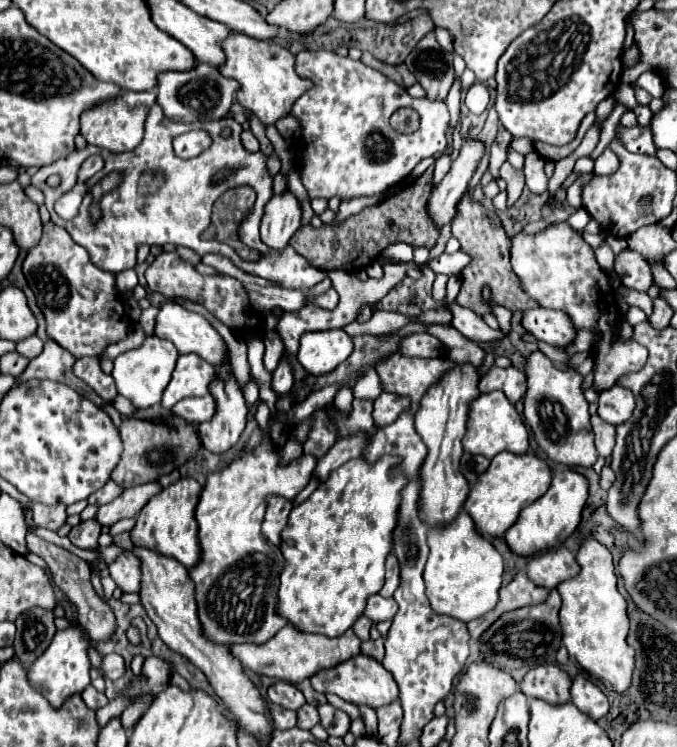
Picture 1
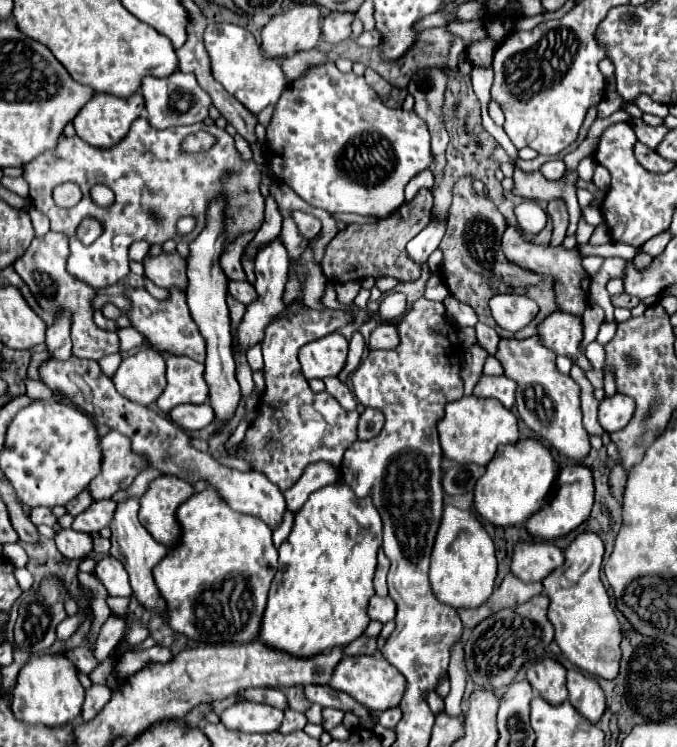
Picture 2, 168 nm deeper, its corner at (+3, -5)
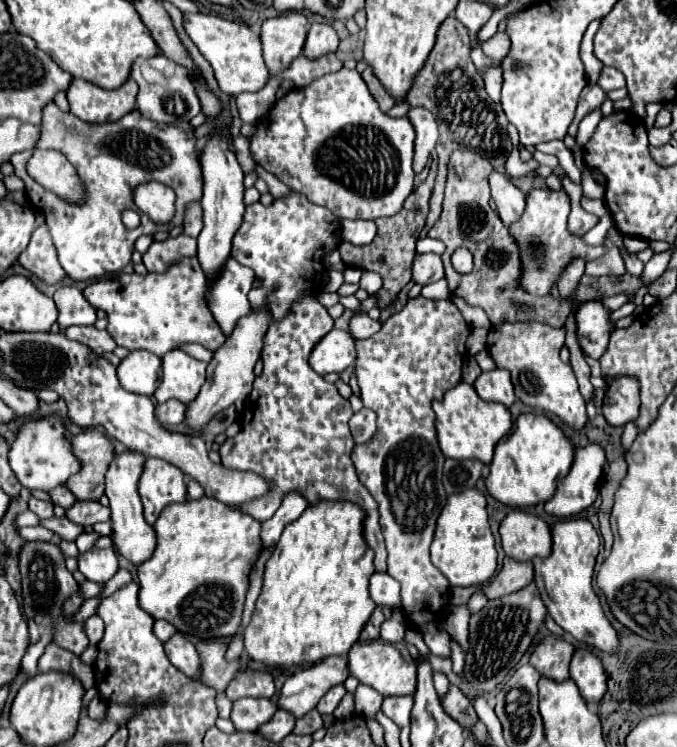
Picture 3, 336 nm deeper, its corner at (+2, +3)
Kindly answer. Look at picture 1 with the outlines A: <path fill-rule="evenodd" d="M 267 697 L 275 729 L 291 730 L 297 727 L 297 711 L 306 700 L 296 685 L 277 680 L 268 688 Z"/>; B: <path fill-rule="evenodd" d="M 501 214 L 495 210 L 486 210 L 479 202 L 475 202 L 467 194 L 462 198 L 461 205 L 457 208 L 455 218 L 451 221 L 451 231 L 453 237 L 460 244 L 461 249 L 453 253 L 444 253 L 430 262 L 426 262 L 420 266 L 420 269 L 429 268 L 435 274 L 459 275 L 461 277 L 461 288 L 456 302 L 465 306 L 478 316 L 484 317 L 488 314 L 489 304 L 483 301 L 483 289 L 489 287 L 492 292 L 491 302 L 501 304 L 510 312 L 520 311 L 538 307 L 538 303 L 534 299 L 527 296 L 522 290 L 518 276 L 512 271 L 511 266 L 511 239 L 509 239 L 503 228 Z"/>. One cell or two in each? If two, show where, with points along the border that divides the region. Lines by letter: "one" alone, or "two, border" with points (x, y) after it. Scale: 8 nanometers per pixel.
A: two, border (269, 703), (283, 707), (296, 711)
B: two, border (461, 249), (463, 248), (469, 253), (472, 256), (472, 260), (459, 275)

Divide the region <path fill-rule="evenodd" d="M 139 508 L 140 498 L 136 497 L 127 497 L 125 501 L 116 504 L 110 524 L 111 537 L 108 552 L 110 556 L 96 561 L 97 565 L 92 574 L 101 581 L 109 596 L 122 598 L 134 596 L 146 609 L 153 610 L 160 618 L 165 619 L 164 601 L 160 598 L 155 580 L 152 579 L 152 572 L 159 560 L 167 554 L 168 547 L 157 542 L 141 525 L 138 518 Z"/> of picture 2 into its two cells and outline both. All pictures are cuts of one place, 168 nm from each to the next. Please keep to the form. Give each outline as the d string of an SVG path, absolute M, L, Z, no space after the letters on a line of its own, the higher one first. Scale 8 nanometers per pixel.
M127 497L125 501L116 504L112 523L110 524L110 556L119 560L129 574L129 582L133 590L132 596L136 597L139 603L148 610L153 610L160 618L165 619L166 610L164 601L160 598L159 590L152 579L152 572L159 560L163 559L168 552L168 547L161 545L156 539L141 525L138 512L140 508L140 498Z
M106 556L96 563L92 574L101 581L101 585L105 587L109 596L122 598L132 596L129 574L119 560L114 559L113 556Z

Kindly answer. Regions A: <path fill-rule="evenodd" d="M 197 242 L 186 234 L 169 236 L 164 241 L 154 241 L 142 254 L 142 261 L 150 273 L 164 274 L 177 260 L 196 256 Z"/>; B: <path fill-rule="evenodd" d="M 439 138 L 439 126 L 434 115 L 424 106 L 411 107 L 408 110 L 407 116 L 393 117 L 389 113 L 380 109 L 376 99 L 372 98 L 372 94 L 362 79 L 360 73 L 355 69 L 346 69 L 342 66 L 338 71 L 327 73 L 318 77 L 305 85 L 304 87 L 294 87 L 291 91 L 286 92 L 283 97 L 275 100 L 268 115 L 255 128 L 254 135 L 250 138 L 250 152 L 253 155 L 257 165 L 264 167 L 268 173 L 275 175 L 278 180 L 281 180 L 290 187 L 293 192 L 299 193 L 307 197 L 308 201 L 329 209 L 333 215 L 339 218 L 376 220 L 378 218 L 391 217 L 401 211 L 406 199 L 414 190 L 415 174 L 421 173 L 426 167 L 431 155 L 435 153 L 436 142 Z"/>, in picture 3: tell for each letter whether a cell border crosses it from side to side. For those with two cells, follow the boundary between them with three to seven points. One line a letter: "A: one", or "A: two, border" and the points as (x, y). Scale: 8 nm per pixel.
A: one
B: two, border (407, 115), (415, 131), (412, 152), (412, 169), (415, 173)

